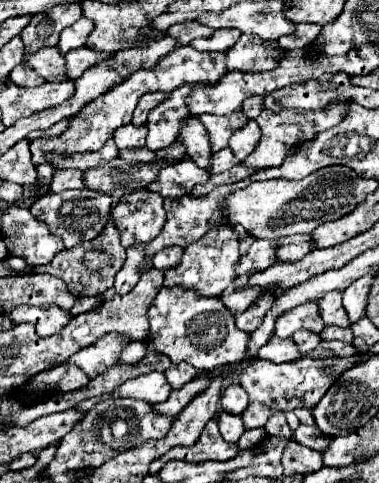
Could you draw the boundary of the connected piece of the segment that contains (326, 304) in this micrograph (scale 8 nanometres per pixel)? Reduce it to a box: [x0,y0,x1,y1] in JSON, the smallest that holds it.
[319,290,351,328]

